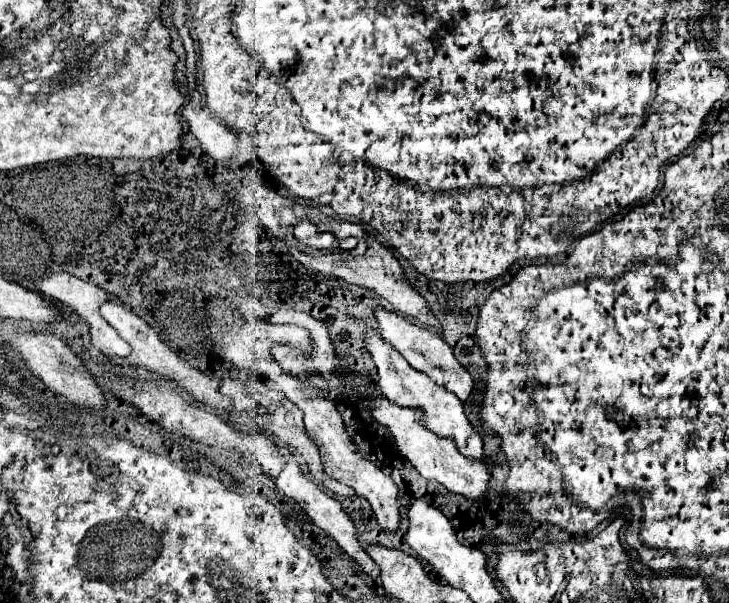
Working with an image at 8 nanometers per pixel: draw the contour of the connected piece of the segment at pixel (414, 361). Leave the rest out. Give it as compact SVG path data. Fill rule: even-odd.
M378 309L376 311L376 319L380 323L382 329L382 337L420 373L428 375L436 385L446 387L448 391L452 391L460 401L466 401L470 397L470 393L474 391L474 381L472 375L456 361L452 349L448 347L448 343L432 329L424 329L418 327L410 321L406 321L402 315L398 313L390 313L388 309Z

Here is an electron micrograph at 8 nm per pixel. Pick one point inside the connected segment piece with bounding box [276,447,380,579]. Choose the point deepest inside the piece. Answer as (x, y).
(327, 513)

